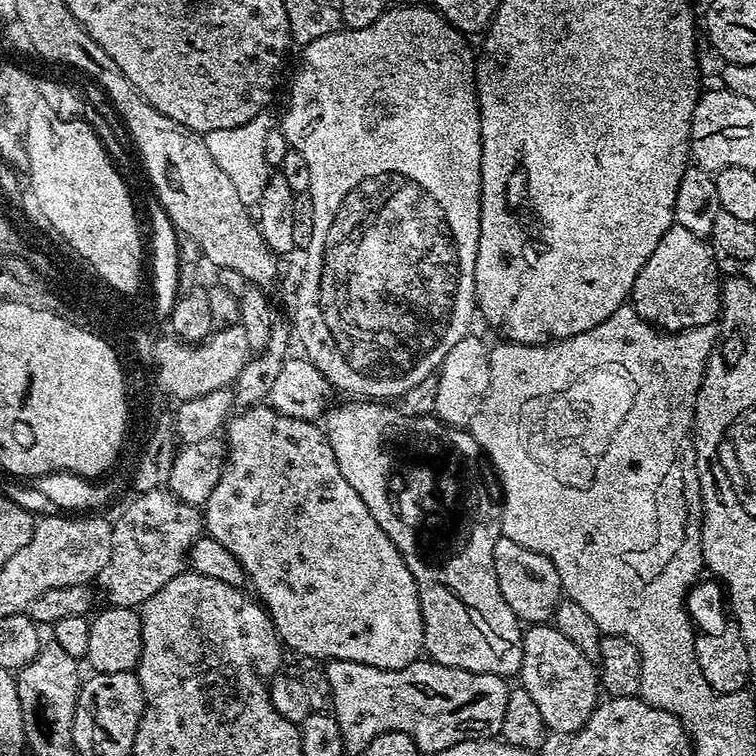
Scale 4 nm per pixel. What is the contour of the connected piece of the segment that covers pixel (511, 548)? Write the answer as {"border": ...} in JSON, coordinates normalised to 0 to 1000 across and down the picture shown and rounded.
{"border":[[[671,712],[661,713],[653,722],[653,738],[664,791],[669,791],[684,820],[689,823],[700,820],[697,824],[704,828],[721,824],[743,788],[739,762],[728,738]]]}

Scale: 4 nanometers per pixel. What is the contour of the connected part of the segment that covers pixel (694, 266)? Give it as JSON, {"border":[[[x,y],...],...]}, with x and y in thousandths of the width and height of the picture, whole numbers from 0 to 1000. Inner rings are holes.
{"border":[[[898,299],[884,304],[836,380],[833,401],[844,417],[885,442],[931,434],[943,427],[955,413],[955,364],[947,356],[940,332],[943,329],[933,313],[913,310],[913,304]]]}

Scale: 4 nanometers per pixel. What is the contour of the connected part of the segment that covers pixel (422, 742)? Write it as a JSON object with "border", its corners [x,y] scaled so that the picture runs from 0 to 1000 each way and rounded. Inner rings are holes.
{"border":[[[570,870],[549,873],[546,878],[538,878],[536,884],[526,886],[496,884],[462,873],[437,873],[433,874],[427,888],[439,913],[437,942],[444,948],[447,960],[452,966],[455,993],[460,997],[480,996],[481,989],[489,987],[495,976],[500,976],[500,971],[512,968],[542,971],[557,996],[581,997],[595,987],[610,984],[612,979],[639,975],[644,970],[640,968],[644,963],[651,967],[647,970],[660,970],[667,956],[675,910],[673,906],[667,906],[671,903],[665,894],[591,884]]]}

